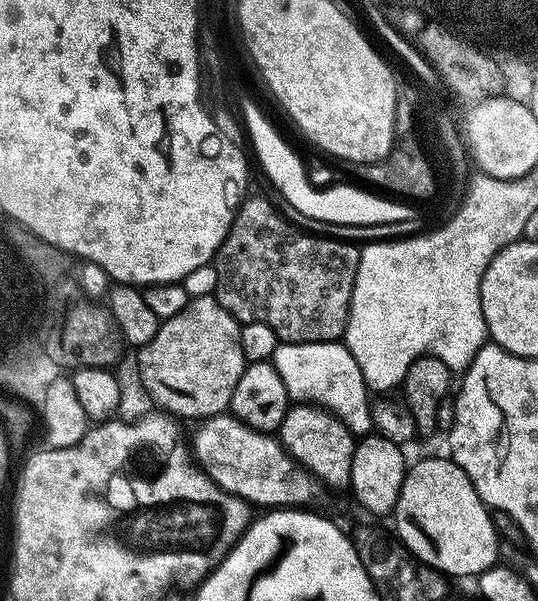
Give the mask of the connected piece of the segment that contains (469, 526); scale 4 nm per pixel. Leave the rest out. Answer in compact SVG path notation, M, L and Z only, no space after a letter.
M428 458L405 471L394 519L396 519L396 532L400 535L399 543L420 563L435 568L445 577L475 578L487 568L497 567L499 560L496 559L500 556L501 537L497 533L493 513L478 494L478 490L474 490L468 475L451 459Z

